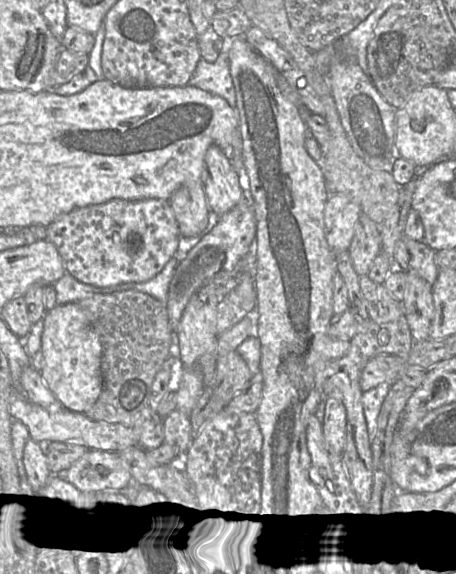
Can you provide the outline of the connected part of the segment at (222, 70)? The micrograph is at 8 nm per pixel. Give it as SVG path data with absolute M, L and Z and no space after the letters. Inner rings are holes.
M222 48L215 62L200 59L189 84L218 95L232 108L236 107L236 93L229 69L228 53L222 52Z

